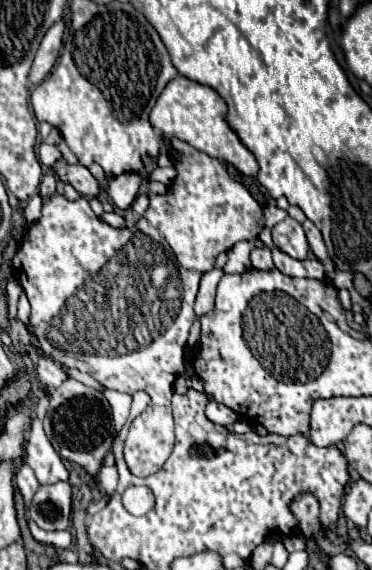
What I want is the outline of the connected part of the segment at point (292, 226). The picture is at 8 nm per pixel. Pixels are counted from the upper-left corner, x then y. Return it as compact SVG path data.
M290 215L272 227L272 241L280 251L290 255L292 259L306 259L310 249L306 243L302 225Z

